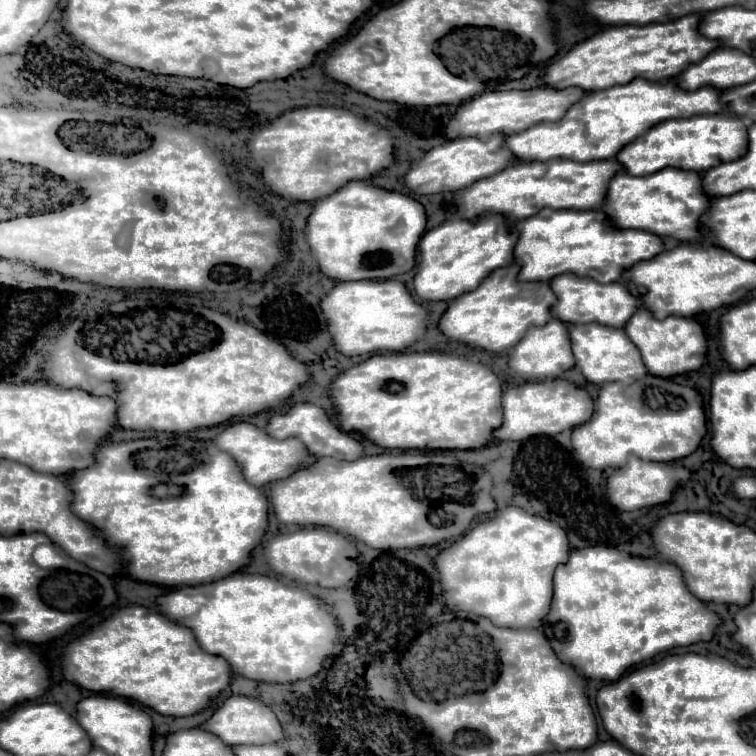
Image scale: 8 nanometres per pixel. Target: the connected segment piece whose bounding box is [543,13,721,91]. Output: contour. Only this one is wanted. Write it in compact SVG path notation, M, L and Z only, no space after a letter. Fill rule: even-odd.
M691 13L665 23L603 29L601 33L577 43L565 57L553 61L547 67L543 81L553 89L565 89L573 85L585 91L623 85L637 77L647 81L669 81L681 75L689 65L705 59L721 45L717 39L707 39L699 33L701 19L701 13Z

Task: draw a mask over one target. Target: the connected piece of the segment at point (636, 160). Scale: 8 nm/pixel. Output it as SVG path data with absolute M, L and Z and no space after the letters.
M729 113L671 119L651 127L645 135L625 145L617 153L617 161L625 167L627 173L633 175L649 175L665 167L691 169L701 173L705 169L713 169L713 165L721 165L721 161L733 161L733 157L737 157L737 153L745 149L745 133L747 127L743 119Z

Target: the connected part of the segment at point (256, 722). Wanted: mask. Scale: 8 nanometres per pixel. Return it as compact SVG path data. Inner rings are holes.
M233 695L229 697L215 713L213 717L203 725L203 729L215 733L221 737L223 743L235 747L235 745L265 745L265 743L283 743L285 733L281 729L281 723L277 721L277 715L273 713L271 707L261 703L259 699L253 697L243 697L243 695Z

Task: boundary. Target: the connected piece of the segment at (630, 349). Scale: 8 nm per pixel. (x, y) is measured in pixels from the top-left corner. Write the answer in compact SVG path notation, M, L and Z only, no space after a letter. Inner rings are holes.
M571 325L571 341L573 341L573 353L577 359L577 367L581 373L587 377L591 383L609 383L609 381L619 381L619 383L633 383L639 381L641 377L649 375L639 349L629 341L627 333L623 329L609 329L607 325Z

